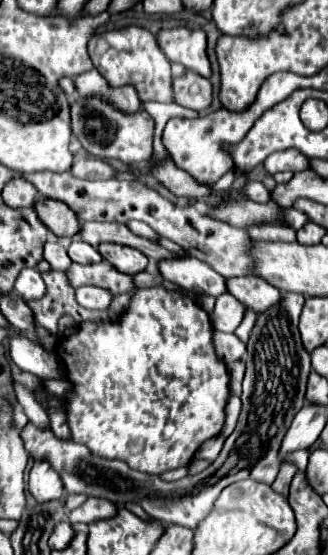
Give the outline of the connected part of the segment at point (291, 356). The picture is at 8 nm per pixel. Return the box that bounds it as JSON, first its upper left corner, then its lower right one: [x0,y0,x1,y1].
[21,292,311,528]

